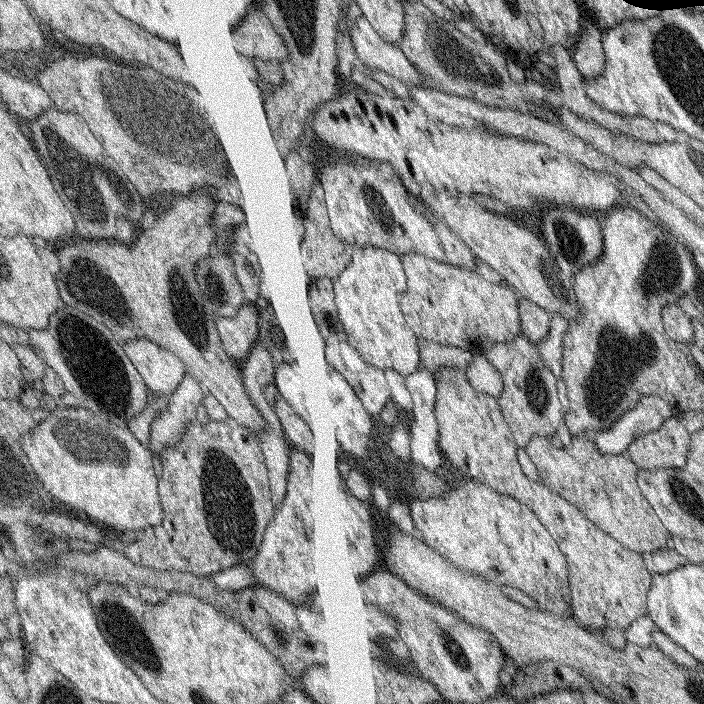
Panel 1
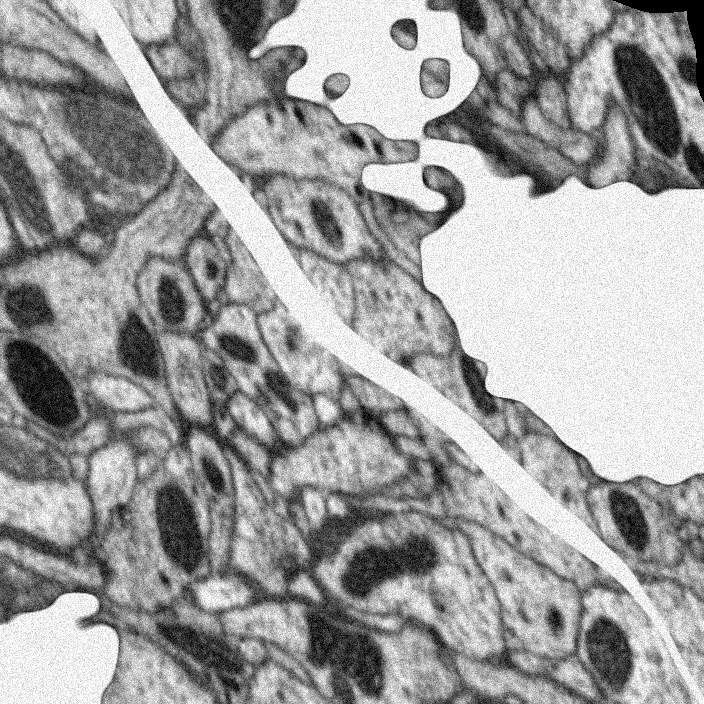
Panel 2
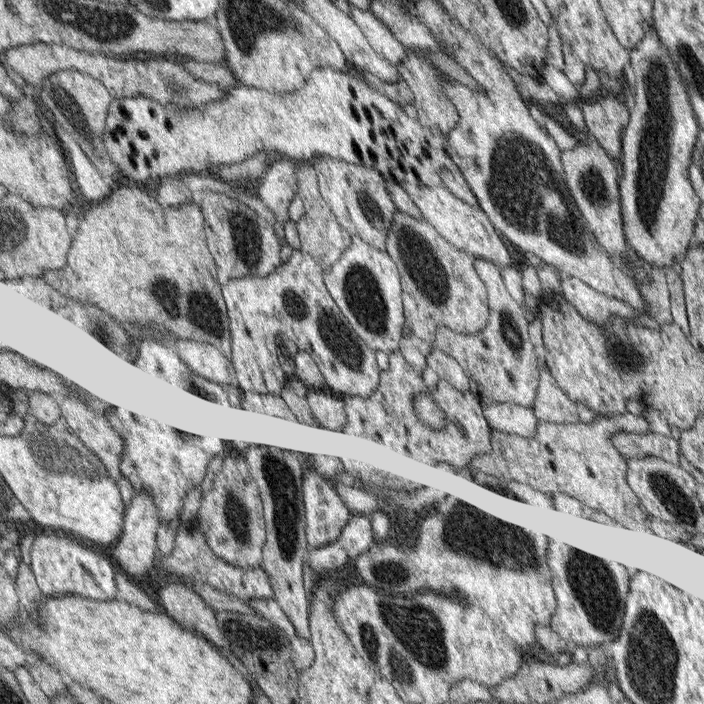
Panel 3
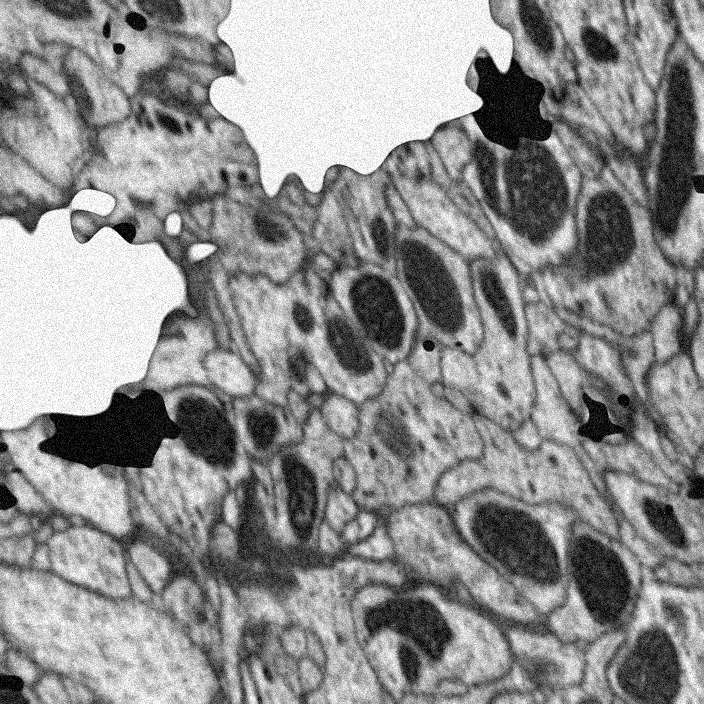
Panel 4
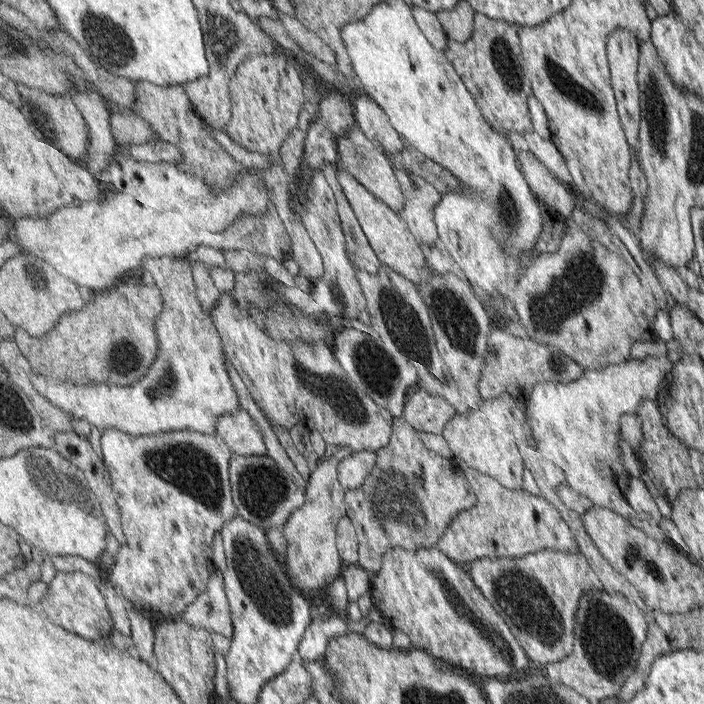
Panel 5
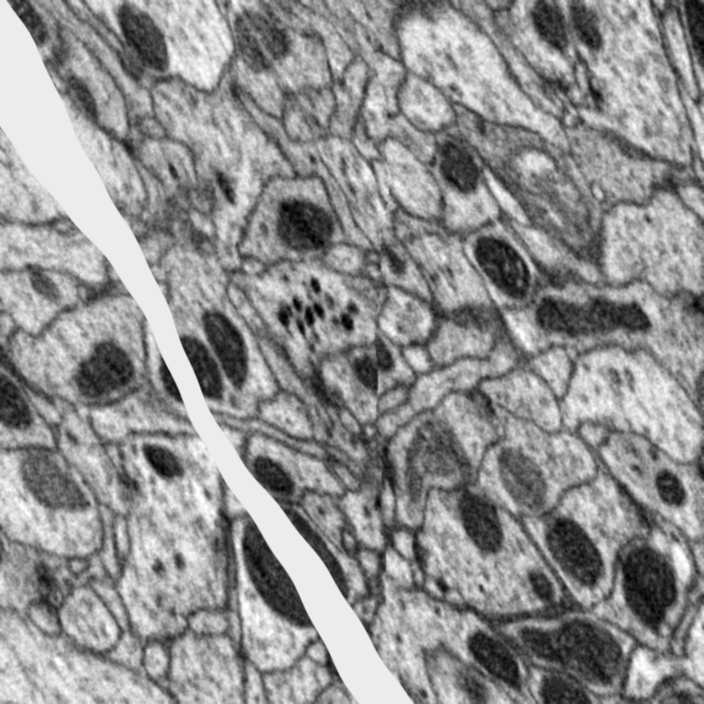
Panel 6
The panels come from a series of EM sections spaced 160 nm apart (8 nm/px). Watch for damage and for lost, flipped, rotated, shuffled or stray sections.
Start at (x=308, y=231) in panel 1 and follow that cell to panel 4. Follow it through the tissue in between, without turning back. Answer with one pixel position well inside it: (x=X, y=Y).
(x=331, y=231)

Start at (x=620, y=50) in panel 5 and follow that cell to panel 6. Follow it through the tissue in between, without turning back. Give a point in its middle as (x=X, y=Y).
(x=677, y=45)

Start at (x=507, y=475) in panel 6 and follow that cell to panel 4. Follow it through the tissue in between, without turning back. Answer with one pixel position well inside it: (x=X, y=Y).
(x=551, y=473)

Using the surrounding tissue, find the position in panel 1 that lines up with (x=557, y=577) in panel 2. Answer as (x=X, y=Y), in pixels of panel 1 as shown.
(x=637, y=554)

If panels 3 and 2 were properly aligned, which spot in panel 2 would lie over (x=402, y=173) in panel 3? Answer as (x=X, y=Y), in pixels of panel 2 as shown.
(x=371, y=203)

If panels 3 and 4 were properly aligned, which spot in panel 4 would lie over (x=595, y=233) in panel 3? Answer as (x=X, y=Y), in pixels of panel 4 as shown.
(x=598, y=249)

